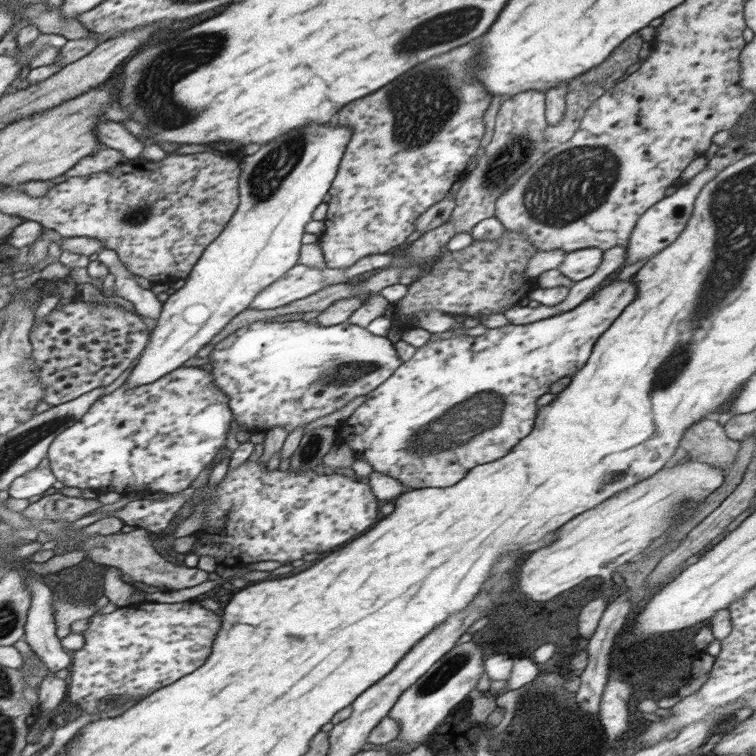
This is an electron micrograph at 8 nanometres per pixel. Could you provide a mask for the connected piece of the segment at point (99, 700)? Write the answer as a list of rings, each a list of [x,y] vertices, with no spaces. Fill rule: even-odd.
[[[194,600],[178,603],[144,601],[118,607],[109,614],[91,616],[88,628],[81,633],[84,636],[84,645],[71,652],[66,696],[66,701],[71,704],[66,711],[73,711],[77,715],[80,712],[98,714],[103,709],[108,709],[111,701],[115,699],[134,704],[134,700],[141,700],[154,691],[191,675],[207,662],[214,638],[220,632],[220,624],[222,622],[218,614],[202,608]]]

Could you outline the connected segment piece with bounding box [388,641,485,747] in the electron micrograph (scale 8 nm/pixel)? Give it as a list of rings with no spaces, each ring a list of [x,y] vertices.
[[[473,641],[454,646],[408,690],[402,692],[388,714],[400,723],[398,739],[420,746],[425,742],[425,738],[444,722],[450,710],[462,700],[466,700],[485,673],[483,649],[484,645]]]

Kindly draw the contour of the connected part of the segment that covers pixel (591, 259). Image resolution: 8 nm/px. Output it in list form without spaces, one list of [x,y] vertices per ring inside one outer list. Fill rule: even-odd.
[[[582,248],[566,253],[564,261],[557,269],[570,280],[580,282],[598,270],[602,259],[603,250],[600,248]]]

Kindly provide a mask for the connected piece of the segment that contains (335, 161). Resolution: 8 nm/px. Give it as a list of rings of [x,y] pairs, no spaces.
[[[308,123],[274,138],[261,146],[258,152],[241,159],[238,208],[218,238],[207,246],[184,286],[163,303],[156,326],[152,330],[152,340],[140,356],[140,363],[132,368],[123,383],[126,389],[152,384],[182,367],[186,360],[196,356],[200,348],[206,346],[216,334],[220,334],[232,318],[248,308],[258,293],[299,263],[305,226],[312,220],[316,207],[324,202],[324,196],[329,194],[350,138],[352,127],[348,125]]]

